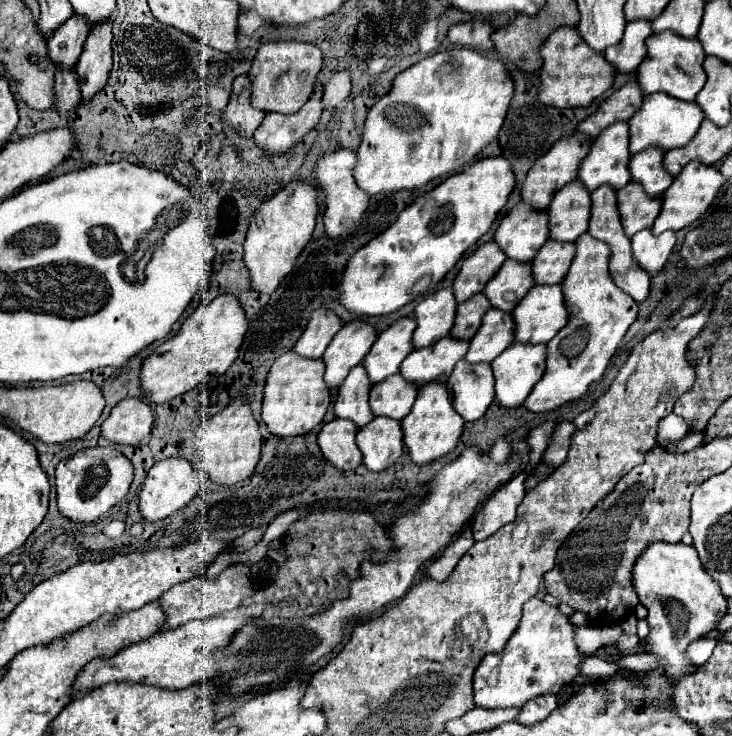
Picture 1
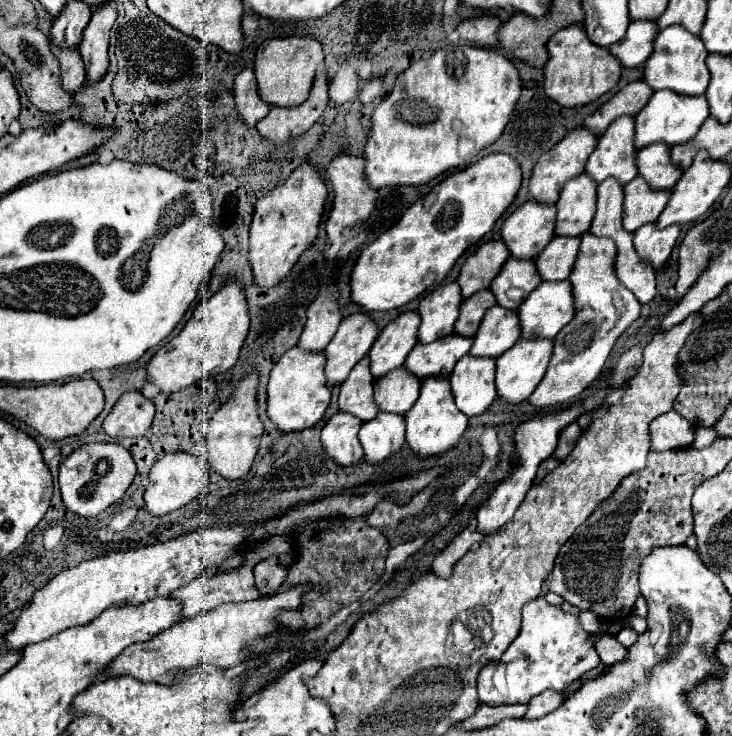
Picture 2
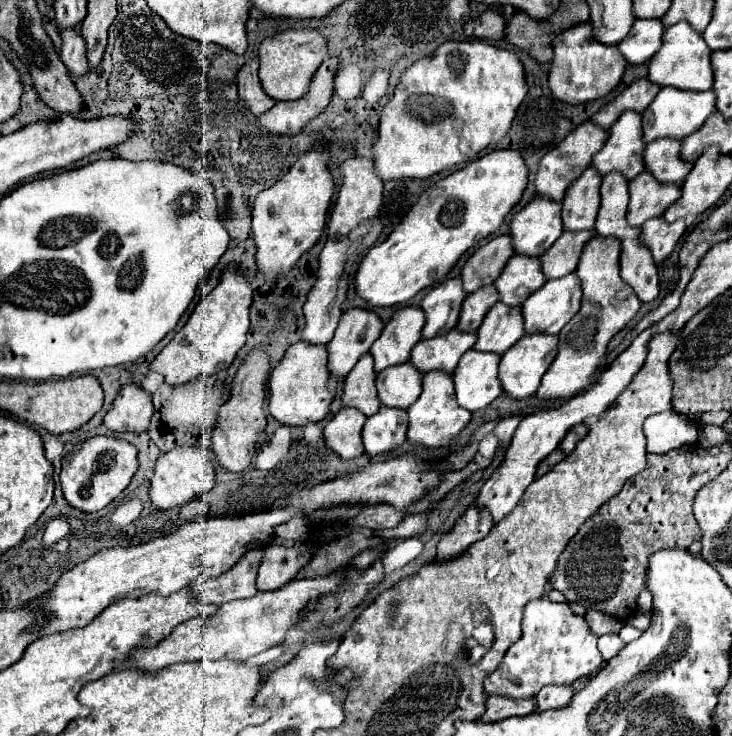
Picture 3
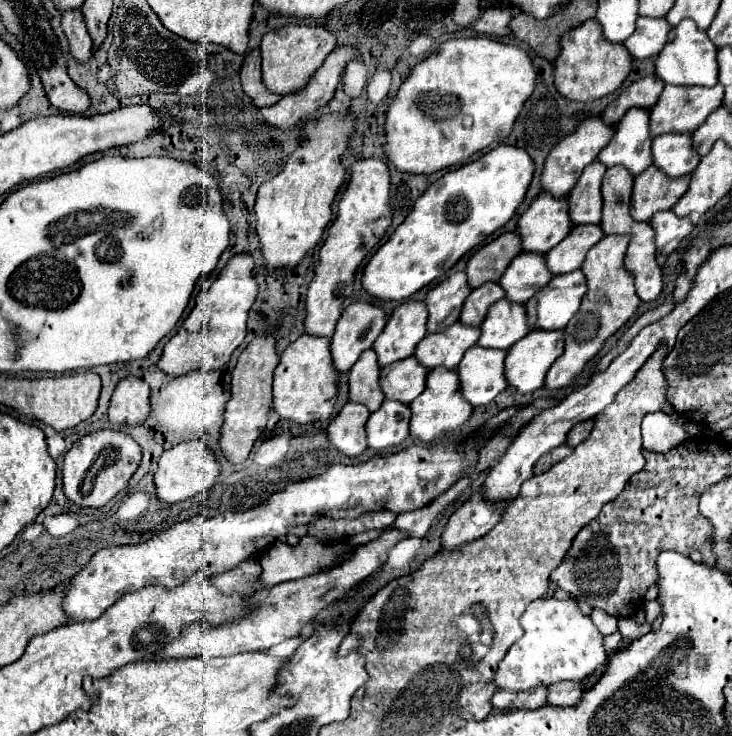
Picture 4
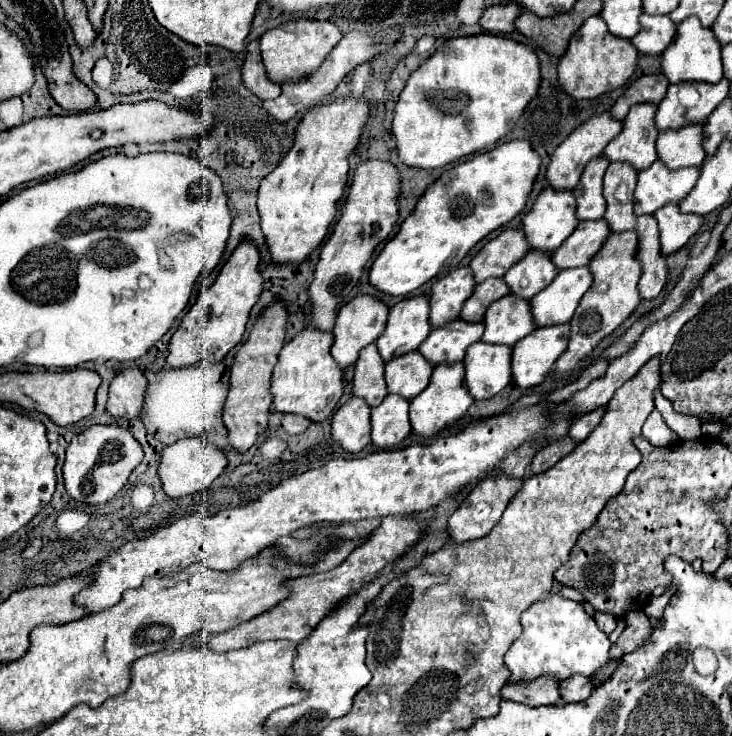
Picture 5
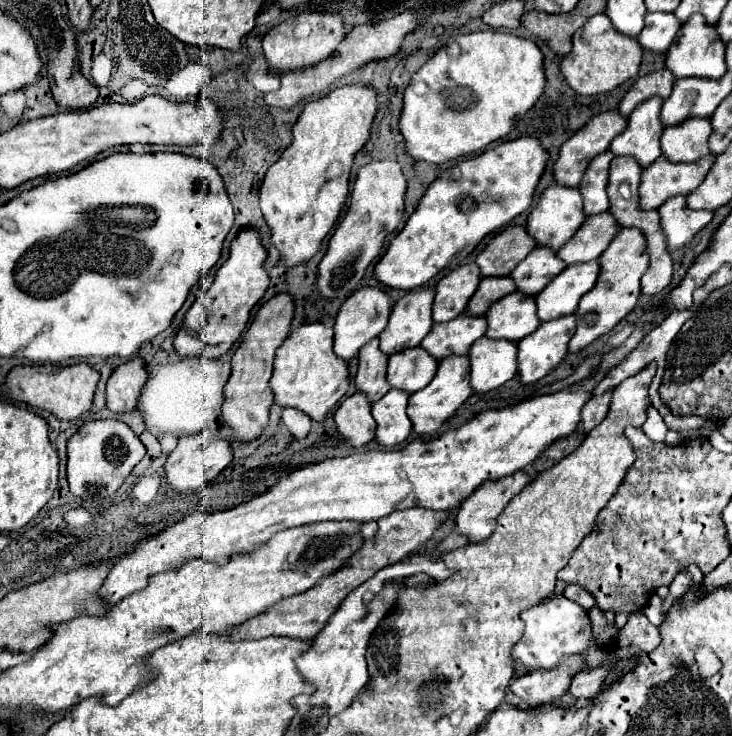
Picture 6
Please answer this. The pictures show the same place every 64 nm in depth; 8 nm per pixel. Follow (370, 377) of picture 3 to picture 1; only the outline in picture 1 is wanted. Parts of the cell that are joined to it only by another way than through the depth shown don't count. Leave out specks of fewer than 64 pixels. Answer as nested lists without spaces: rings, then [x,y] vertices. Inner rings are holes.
[[[356,366],[350,370],[346,380],[342,382],[336,404],[334,404],[334,416],[352,420],[358,428],[366,426],[374,414],[368,408],[368,394],[370,394],[372,382],[368,380],[362,366]]]

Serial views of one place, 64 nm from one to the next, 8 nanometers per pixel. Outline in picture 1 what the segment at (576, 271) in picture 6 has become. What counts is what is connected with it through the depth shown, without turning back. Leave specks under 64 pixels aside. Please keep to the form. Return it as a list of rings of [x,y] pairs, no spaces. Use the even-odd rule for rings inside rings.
[[[560,284],[534,286],[532,292],[516,304],[514,318],[514,342],[546,344],[566,324],[566,308],[562,300]]]

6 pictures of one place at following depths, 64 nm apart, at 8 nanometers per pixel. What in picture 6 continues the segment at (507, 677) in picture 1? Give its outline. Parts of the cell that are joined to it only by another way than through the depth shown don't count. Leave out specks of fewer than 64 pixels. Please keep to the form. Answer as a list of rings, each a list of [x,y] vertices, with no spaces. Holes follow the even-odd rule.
[[[550,596],[522,612],[522,620],[526,624],[526,630],[520,642],[512,648],[512,664],[522,666],[526,672],[552,670],[568,656],[580,656],[584,660],[584,670],[598,668],[600,664],[604,664],[604,660],[608,660],[610,652],[594,636],[588,612],[574,600],[568,600],[564,596]]]

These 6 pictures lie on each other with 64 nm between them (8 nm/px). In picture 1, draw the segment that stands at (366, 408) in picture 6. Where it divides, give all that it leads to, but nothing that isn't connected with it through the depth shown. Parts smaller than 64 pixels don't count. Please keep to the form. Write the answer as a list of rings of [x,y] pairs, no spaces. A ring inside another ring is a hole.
[[[334,418],[332,422],[324,424],[318,434],[318,446],[324,458],[342,472],[356,470],[362,462],[362,454],[354,442],[356,432],[358,428],[354,426],[354,422]]]

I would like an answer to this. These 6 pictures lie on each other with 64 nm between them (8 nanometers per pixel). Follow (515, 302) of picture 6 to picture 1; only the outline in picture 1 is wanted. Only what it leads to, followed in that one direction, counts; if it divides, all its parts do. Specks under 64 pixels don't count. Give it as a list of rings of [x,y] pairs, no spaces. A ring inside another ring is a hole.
[[[490,308],[484,318],[482,326],[476,336],[470,340],[470,348],[464,356],[470,364],[478,362],[492,362],[498,354],[502,354],[512,344],[512,316]]]

